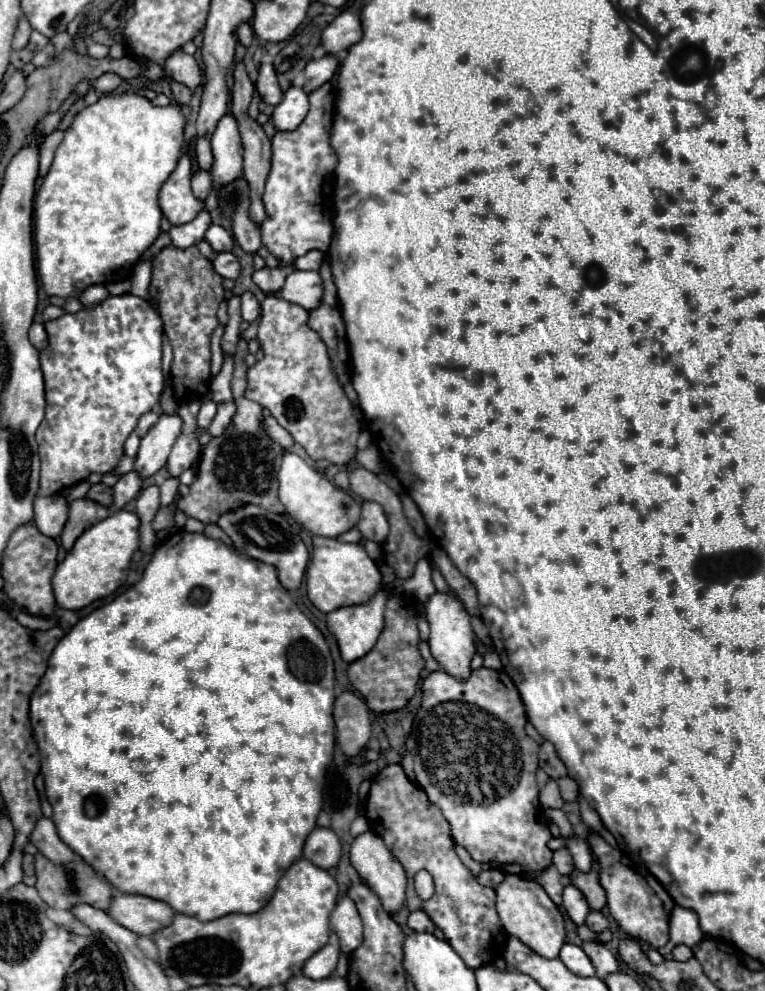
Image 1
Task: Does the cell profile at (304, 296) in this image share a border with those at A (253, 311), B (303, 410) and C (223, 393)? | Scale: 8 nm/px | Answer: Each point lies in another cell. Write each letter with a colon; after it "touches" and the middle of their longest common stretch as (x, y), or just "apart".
A: apart
B: touches (291, 302)
C: apart

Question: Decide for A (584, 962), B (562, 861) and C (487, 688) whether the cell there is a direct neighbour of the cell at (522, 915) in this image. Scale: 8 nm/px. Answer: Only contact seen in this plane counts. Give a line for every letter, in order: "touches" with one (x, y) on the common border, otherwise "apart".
A: touches (560, 949)
B: apart
C: touches (514, 874)

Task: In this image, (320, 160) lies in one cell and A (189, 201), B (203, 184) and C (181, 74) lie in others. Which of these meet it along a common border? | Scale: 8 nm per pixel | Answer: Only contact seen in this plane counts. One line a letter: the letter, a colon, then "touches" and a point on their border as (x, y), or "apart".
A: apart
B: apart
C: apart

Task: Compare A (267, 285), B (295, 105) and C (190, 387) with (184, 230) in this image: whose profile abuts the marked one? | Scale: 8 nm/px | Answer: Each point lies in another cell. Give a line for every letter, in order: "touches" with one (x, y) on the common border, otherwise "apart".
A: apart
B: apart
C: touches (184, 247)

